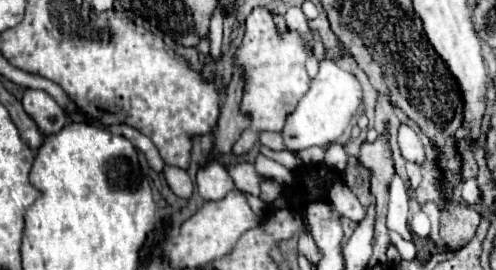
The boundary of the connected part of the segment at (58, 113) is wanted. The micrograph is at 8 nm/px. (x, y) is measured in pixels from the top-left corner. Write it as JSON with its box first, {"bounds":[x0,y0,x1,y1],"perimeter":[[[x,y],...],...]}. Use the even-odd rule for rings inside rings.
{"bounds":[22,90,68,134],"perimeter":[[[26,90],[22,104],[24,104],[24,110],[40,126],[40,130],[44,130],[44,134],[56,134],[68,124],[64,110],[44,90]]]}

